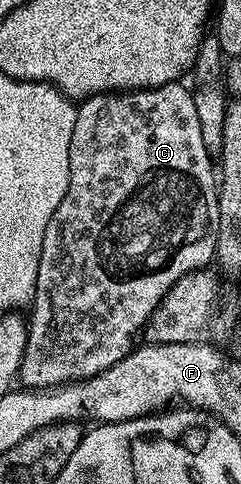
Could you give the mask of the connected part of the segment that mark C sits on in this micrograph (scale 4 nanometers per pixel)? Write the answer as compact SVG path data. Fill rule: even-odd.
M174 82L163 84L160 87L141 88L139 90L116 91L114 93L92 95L89 99L84 99L77 107L77 121L73 125L73 141L69 145L69 189L65 189L65 197L61 197L61 205L57 205L57 209L53 213L53 217L49 221L49 225L45 225L45 241L41 241L41 261L37 265L37 285L35 286L35 297L29 304L29 322L27 325L27 340L25 341L25 353L21 357L21 365L19 366L18 382L27 389L46 389L48 387L59 387L62 383L80 383L83 379L93 377L97 373L101 373L105 369L109 369L113 365L117 365L117 361L121 361L136 346L135 334L142 332L147 325L147 319L157 309L157 305L163 302L167 296L167 291L174 283L183 275L188 275L191 271L202 271L208 266L207 262L215 259L215 238L217 237L217 229L219 228L219 192L217 190L217 171L213 166L212 154L208 153L204 142L201 139L200 118L197 117L196 106L193 103L192 92L186 87L183 88L182 82ZM195 215L199 215L201 223L199 227L199 251L183 251L187 247L187 242L195 235Z

